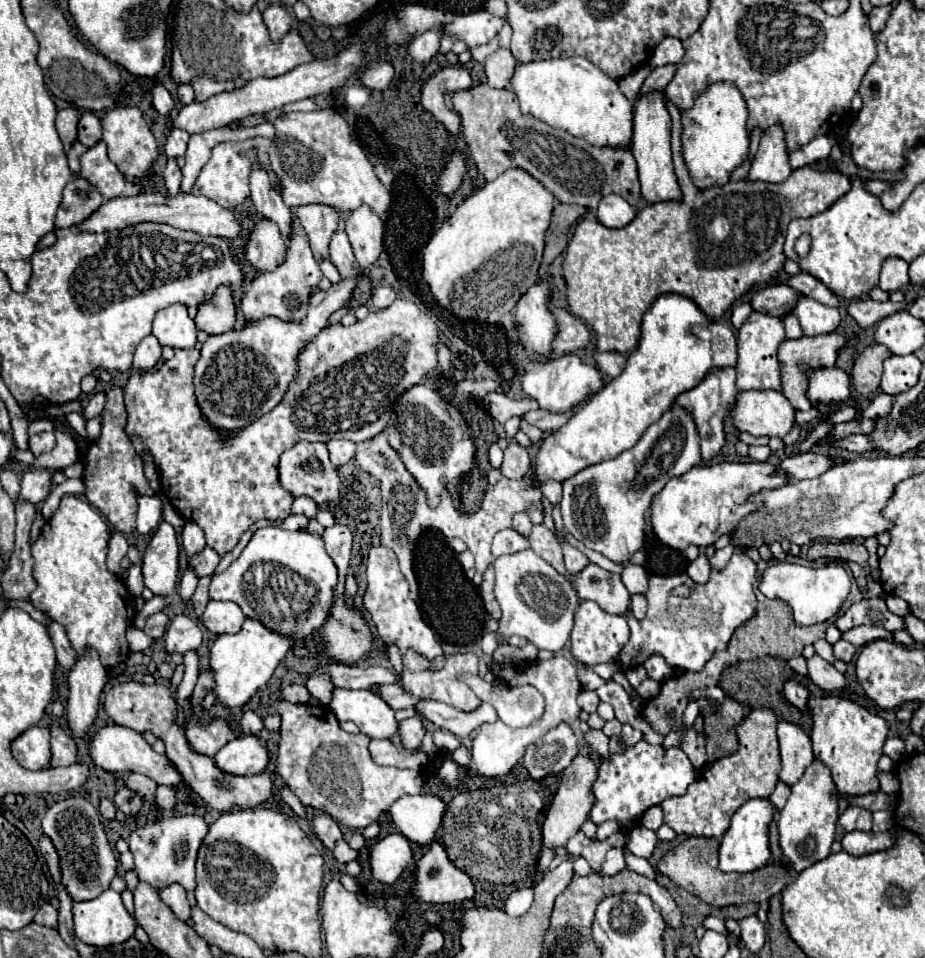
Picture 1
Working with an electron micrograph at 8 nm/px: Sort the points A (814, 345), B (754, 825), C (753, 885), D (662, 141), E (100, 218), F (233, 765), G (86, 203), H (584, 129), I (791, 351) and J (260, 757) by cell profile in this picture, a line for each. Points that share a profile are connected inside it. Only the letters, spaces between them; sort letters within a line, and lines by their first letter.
A I
B
C
D
E
F J
G
H

